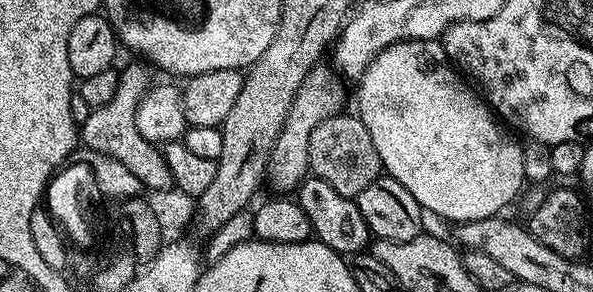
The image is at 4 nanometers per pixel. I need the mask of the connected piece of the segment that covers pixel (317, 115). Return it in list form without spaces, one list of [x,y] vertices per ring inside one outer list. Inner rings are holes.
[[[321,62],[314,66],[304,83],[297,90],[297,96],[293,98],[292,107],[289,108],[288,116],[285,117],[284,128],[273,146],[267,173],[270,184],[280,194],[288,194],[295,191],[309,173],[310,161],[308,160],[308,143],[311,140],[312,129],[317,124],[331,118],[334,114],[343,111],[344,88],[341,77],[331,65]]]

